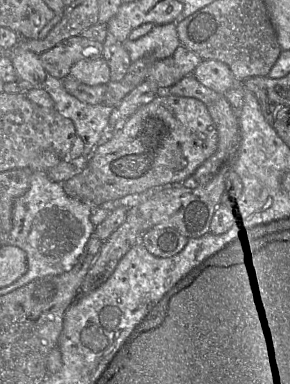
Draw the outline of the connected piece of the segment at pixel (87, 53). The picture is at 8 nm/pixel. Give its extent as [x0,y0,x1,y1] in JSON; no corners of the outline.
[39,37,103,79]

